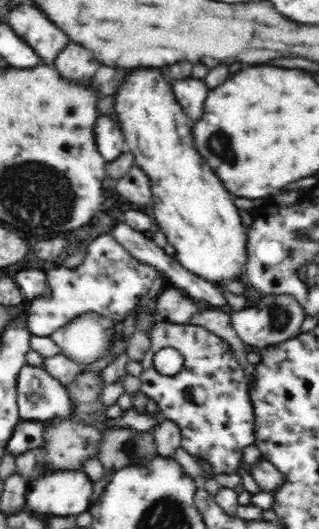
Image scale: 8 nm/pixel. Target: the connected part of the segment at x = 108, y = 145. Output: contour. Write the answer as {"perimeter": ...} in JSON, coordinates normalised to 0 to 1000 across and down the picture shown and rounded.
{"perimeter":[[[313,216],[298,231],[301,280],[339,308],[382,295],[382,289],[398,284],[373,236],[345,217]]]}

